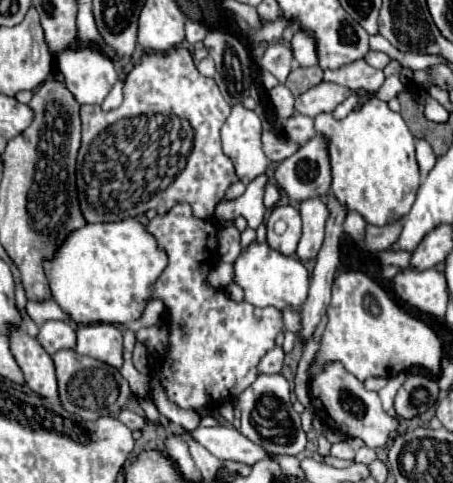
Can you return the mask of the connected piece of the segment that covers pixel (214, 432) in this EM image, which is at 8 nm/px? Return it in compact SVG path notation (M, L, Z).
M200 426L192 432L192 436L220 460L234 460L250 466L256 464L258 460L272 460L270 452L266 452L252 440L246 440L246 436L242 436L242 432L232 426L218 426L218 428Z

